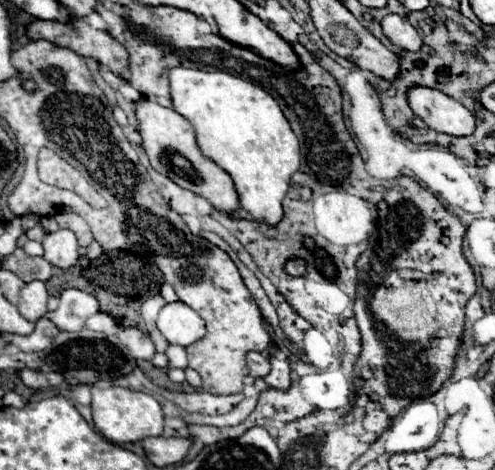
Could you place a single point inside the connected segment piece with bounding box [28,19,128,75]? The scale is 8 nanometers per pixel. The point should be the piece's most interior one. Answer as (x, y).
(79, 36)

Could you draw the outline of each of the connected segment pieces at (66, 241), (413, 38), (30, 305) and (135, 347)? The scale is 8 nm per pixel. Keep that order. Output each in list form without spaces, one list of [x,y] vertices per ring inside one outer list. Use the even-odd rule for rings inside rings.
[[[58,229],[56,233],[50,233],[44,237],[44,257],[62,269],[68,269],[76,265],[78,261],[78,243],[76,235],[70,229]]]
[[[386,15],[382,21],[382,31],[384,35],[398,47],[402,47],[404,51],[416,51],[422,47],[422,39],[418,35],[418,31],[408,23],[406,17],[400,15]]]
[[[42,281],[26,283],[18,301],[18,311],[24,319],[36,323],[46,315],[46,301],[48,301],[48,291]]]
[[[122,327],[118,331],[118,337],[120,337],[120,341],[124,341],[124,345],[128,347],[128,351],[136,359],[150,361],[154,357],[154,353],[156,353],[150,337],[144,331],[140,331],[138,327]]]

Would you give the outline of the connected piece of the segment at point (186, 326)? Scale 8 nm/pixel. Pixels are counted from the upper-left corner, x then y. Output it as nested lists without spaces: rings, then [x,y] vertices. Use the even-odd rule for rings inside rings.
[[[182,301],[166,303],[162,307],[158,317],[158,329],[170,343],[182,347],[188,347],[206,335],[202,317]]]

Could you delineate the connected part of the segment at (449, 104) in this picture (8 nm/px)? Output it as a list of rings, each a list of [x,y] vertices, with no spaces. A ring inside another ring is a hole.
[[[414,85],[408,89],[408,105],[430,129],[454,137],[472,135],[476,127],[474,115],[456,99],[430,87]]]

